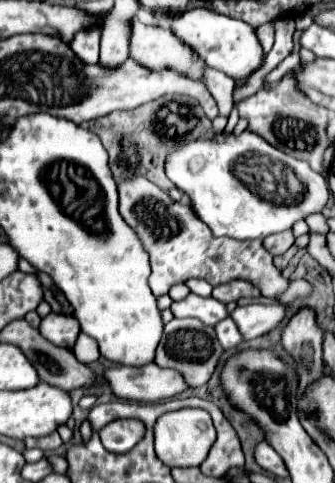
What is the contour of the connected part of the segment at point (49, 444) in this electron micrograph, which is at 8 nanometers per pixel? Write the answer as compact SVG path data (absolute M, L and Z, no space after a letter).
M53 431L51 435L45 435L45 437L41 437L41 439L25 439L25 445L27 447L39 447L39 449L43 449L43 451L53 451L53 449L57 449L59 445L61 445L63 441L61 441L61 437L59 437L59 433L57 431Z

